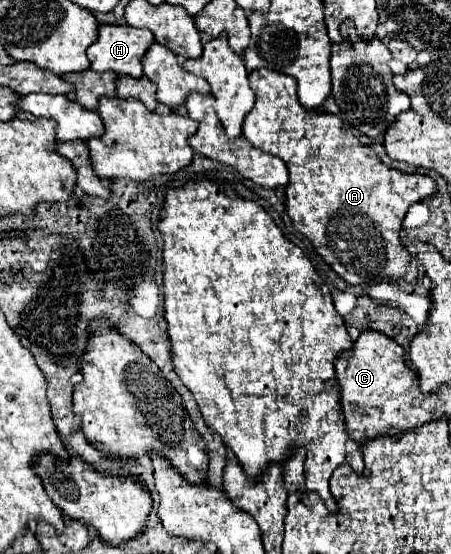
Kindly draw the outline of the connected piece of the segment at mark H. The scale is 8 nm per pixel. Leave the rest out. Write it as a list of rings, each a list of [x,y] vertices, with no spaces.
[[[99,25],[99,39],[89,45],[87,57],[91,61],[91,69],[97,73],[113,71],[117,75],[143,77],[143,57],[149,47],[155,43],[155,37],[149,29],[135,29],[131,25]]]

